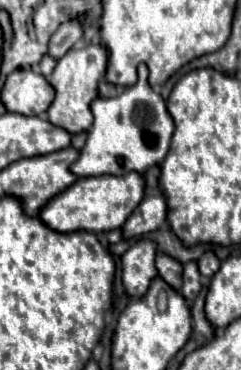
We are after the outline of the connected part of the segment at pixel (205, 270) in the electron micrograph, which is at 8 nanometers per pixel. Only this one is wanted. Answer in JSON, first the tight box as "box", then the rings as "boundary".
{"box":[198,251,220,279],"boundary":[[[212,251],[204,253],[204,255],[202,255],[202,259],[198,261],[200,275],[202,275],[202,277],[206,277],[206,279],[210,279],[210,277],[214,275],[214,271],[218,271],[218,267],[220,267],[220,261],[216,259],[216,255],[214,255]]]}

